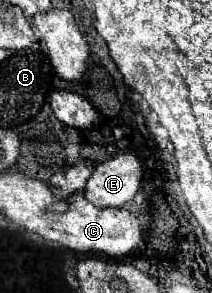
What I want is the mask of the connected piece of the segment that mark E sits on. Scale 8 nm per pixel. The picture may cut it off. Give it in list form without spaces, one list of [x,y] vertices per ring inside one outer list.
[[[118,154],[94,166],[84,186],[84,196],[96,208],[120,208],[134,200],[142,178],[142,162],[134,154]]]

